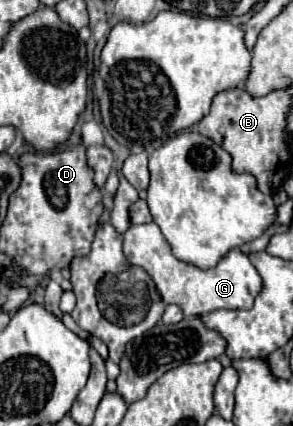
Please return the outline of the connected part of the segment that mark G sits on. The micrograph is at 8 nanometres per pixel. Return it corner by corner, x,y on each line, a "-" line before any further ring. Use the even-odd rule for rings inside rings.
154,221
146,225
132,225
124,233
124,255
132,265
142,267
152,277
166,305
174,303
182,307
184,315
192,317
206,315
216,309
246,309
254,303
256,295
262,289
262,279
246,253
234,249
216,267
198,269
174,257
170,243
166,241
166,237

